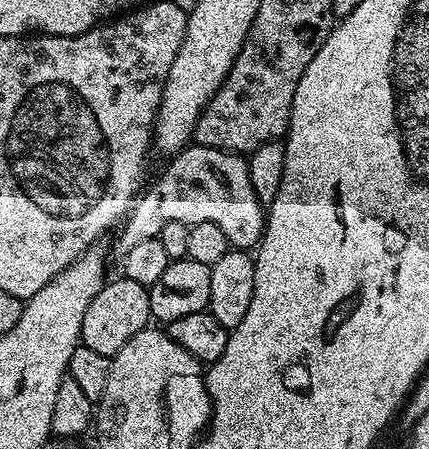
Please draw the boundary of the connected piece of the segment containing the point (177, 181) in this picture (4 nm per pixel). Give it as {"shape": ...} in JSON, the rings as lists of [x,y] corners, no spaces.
{"shape":[[[192,143],[169,161],[172,162],[165,167],[164,174],[148,190],[143,190],[144,197],[142,193],[135,198],[123,222],[124,230],[116,239],[117,258],[123,259],[134,248],[134,243],[159,237],[166,223],[187,226],[215,223],[226,234],[229,246],[245,251],[259,246],[264,235],[266,209],[260,204],[258,195],[254,195],[248,163],[241,154]]]}

